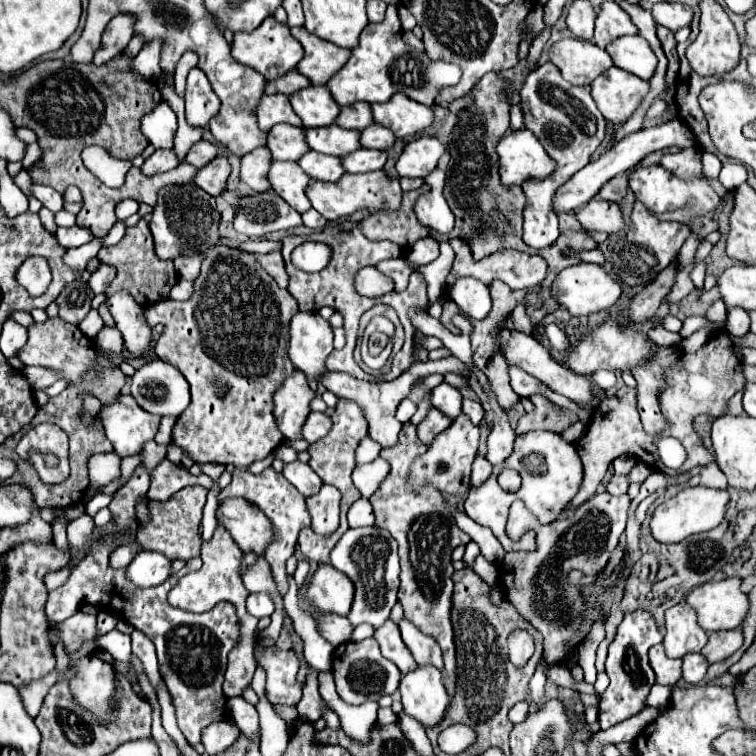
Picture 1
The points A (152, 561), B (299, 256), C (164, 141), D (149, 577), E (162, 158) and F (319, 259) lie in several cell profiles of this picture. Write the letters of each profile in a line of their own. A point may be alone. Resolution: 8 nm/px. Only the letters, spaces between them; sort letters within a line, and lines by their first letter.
A D
B F
C
E

